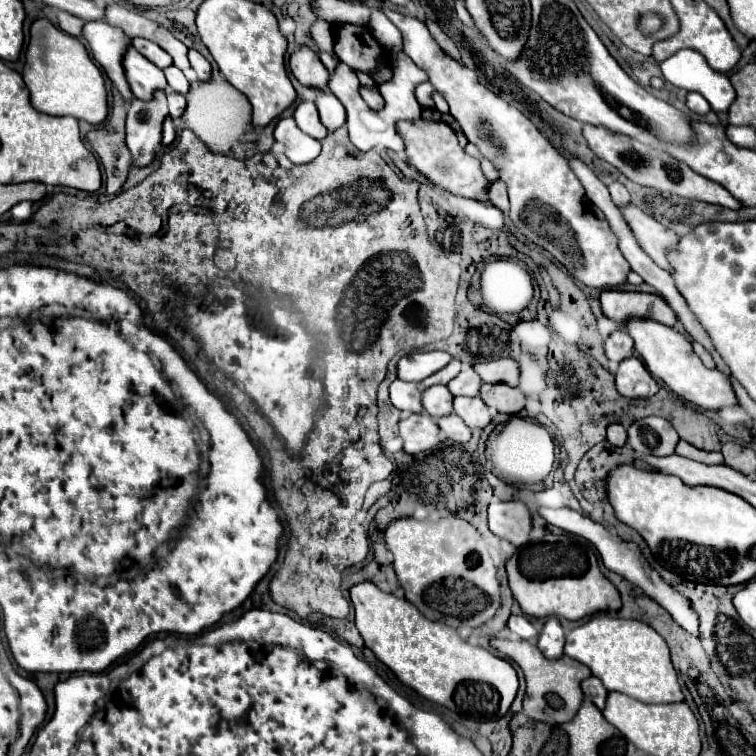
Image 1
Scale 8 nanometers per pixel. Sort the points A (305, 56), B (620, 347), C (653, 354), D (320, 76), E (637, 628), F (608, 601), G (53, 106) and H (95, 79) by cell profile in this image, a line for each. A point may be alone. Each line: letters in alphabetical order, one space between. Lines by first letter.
A D
B
C
E
F
G H

